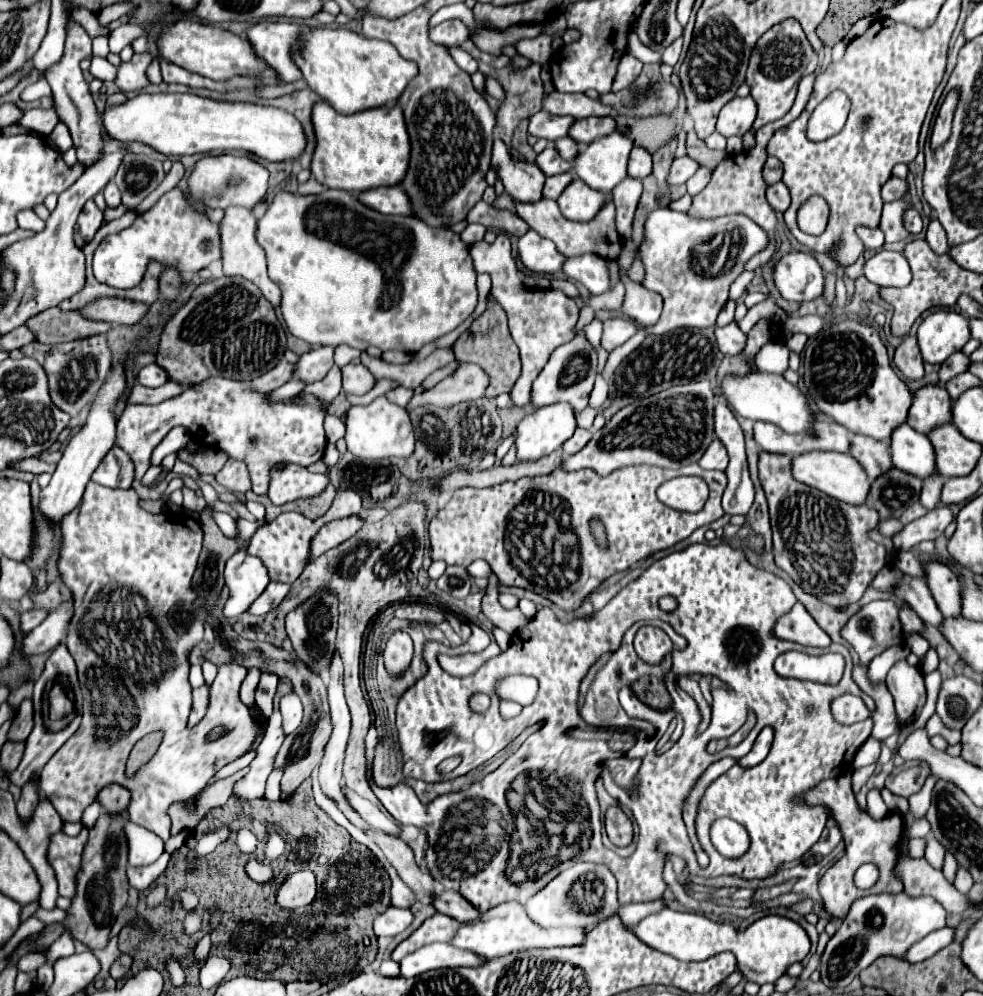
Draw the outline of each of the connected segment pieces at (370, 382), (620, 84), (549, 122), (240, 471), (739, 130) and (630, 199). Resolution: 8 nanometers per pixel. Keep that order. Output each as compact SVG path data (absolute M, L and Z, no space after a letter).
M360 363L360 365L346 365L342 367L342 389L350 395L364 395L374 387L374 375Z
M624 53L620 57L620 63L618 63L618 73L616 73L616 79L614 79L614 85L612 85L612 91L620 91L628 85L634 83L634 79L640 75L642 71L642 61L638 61L634 55L630 53Z
M538 111L536 115L530 117L530 125L528 125L528 133L534 137L542 137L548 141L560 139L568 135L570 125L574 123L572 117L562 117L562 115L552 115L548 111Z
M228 459L224 469L220 469L216 473L216 481L222 487L228 487L234 493L246 493L250 489L250 475L244 463L236 461L236 459Z
M734 97L732 101L728 101L720 115L718 115L718 133L724 137L732 137L732 135L744 135L750 131L752 123L756 119L756 103L754 99L748 97Z
M626 177L612 189L614 205L616 205L616 229L620 231L622 239L630 239L632 233L632 217L642 195L642 181Z

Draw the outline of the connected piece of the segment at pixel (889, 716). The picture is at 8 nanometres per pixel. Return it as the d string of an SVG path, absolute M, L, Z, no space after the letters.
M854 665L852 671L854 671L854 675L852 675L854 681L876 701L876 711L872 715L874 727L872 727L870 737L883 741L900 729L900 725L896 721L896 713L894 713L892 695L884 683L872 683L868 679L868 667L866 665Z

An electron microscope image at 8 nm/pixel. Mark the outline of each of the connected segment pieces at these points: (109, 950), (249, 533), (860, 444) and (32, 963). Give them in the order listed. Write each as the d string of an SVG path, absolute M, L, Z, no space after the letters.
M113 937L108 942L104 951L94 951L94 955L97 957L101 965L101 970L97 975L97 979L105 979L109 977L109 970L112 963L122 955L121 951L118 949L118 937Z
M238 519L238 529L240 529L240 537L238 537L238 541L240 543L244 543L244 541L248 541L251 539L258 527L262 527L266 521L242 521L242 519Z
M854 435L850 455L864 467L870 479L886 473L892 467L888 441L876 441L868 435Z
M28 953L28 955L22 955L14 965L18 971L36 971L40 965L46 963L46 955L40 955L40 953Z

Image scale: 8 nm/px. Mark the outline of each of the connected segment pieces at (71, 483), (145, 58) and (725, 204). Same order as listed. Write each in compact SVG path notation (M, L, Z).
M116 367L108 377L106 383L102 385L90 413L88 413L88 421L86 425L80 427L78 433L72 435L70 443L64 447L64 455L58 463L58 469L52 475L52 481L48 483L48 487L44 487L40 491L40 499L38 499L38 511L50 521L52 527L58 527L60 521L64 519L64 515L68 515L74 507L78 507L84 487L90 481L94 469L100 465L100 461L104 459L104 455L114 447L114 439L116 439L116 415L114 415L114 405L116 401L124 395L126 391L126 379L124 379L124 371L122 367Z
M140 53L140 55L134 55L128 63L122 63L116 77L118 89L128 93L150 85L150 81L146 79L146 67L150 65L150 61L152 61L150 53Z
M806 75L802 81L800 81L800 87L798 87L796 95L796 103L794 107L790 109L790 113L786 113L782 119L774 121L774 123L768 123L766 127L760 127L760 133L756 133L756 147L752 151L744 151L742 155L736 155L732 161L736 163L736 167L728 167L728 169L714 169L712 171L712 179L710 183L704 187L704 191L700 191L698 195L692 197L692 205L688 209L688 215L692 215L694 219L716 219L720 215L732 215L732 213L738 213L738 215L746 215L748 219L752 219L754 223L758 223L764 231L768 231L768 247L764 247L764 251L760 251L760 255L754 255L752 259L748 259L748 263L744 263L744 271L754 271L758 269L760 265L764 265L766 261L772 259L774 251L776 251L776 213L772 211L772 207L768 205L766 201L766 183L762 179L762 167L766 163L766 145L770 141L770 135L774 135L774 131L778 131L780 127L786 127L788 123L792 123L806 107L810 95L812 95L812 87L814 87L814 79L816 75Z

